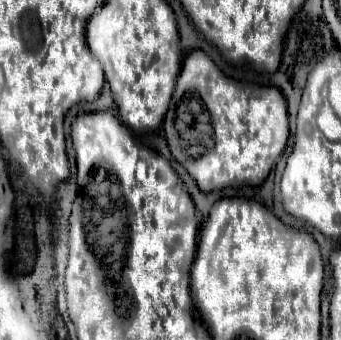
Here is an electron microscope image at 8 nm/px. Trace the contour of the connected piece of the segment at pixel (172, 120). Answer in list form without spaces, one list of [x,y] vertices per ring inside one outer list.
[[[203,50],[187,54],[163,128],[173,158],[185,166],[203,192],[221,190],[233,182],[235,186],[263,184],[291,138],[287,100],[281,90],[236,83]]]

